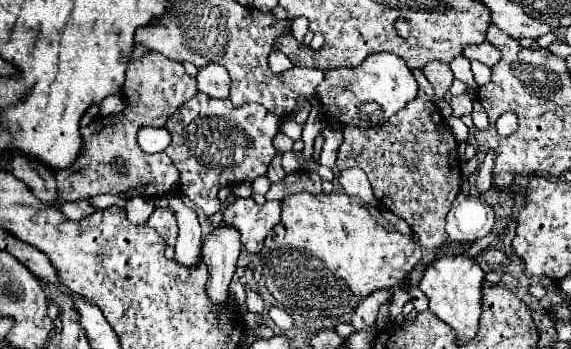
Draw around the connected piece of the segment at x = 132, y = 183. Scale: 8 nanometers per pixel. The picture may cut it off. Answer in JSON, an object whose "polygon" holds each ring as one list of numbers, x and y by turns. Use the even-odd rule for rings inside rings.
{"polygon":[[147,51,139,59,131,59,131,63,125,71,123,93,125,93,127,107,115,115,99,116,90,125,81,128,83,147,81,147,77,161,69,169,55,169,53,171,55,179,57,179,57,191,65,201,77,201,77,199,85,199,85,197,93,197,93,195,101,195,101,193,119,195,125,199,157,197,157,195,165,195,165,193,179,189,179,171,173,165,173,161,167,155,141,153,141,149,137,145,137,129,143,125,163,127,167,117,171,117,185,101,189,101,197,93,195,79,183,71,183,65,179,61,167,59,155,51]]}

